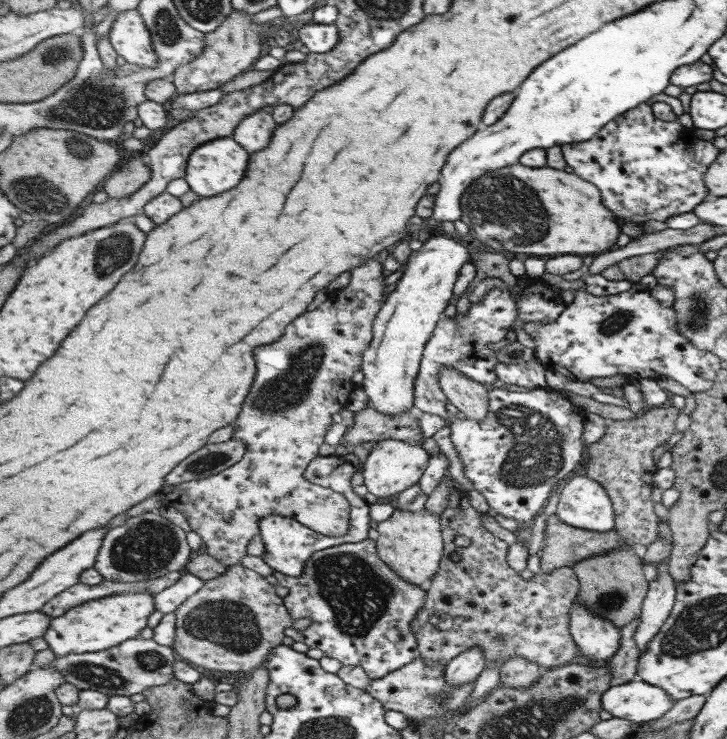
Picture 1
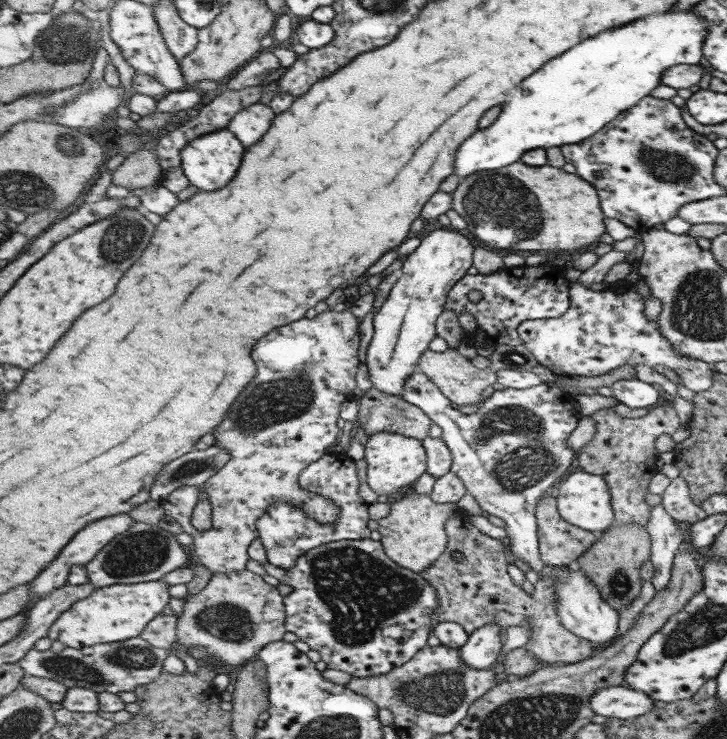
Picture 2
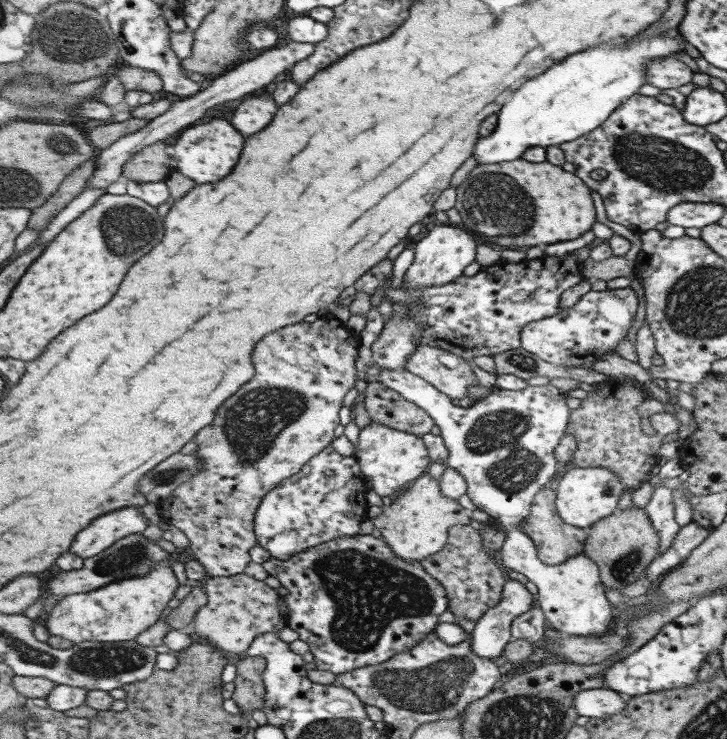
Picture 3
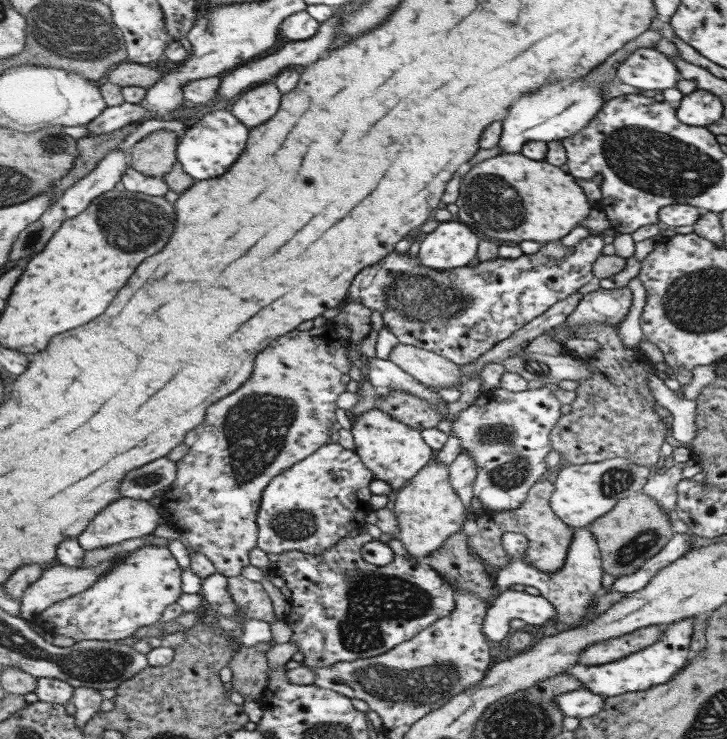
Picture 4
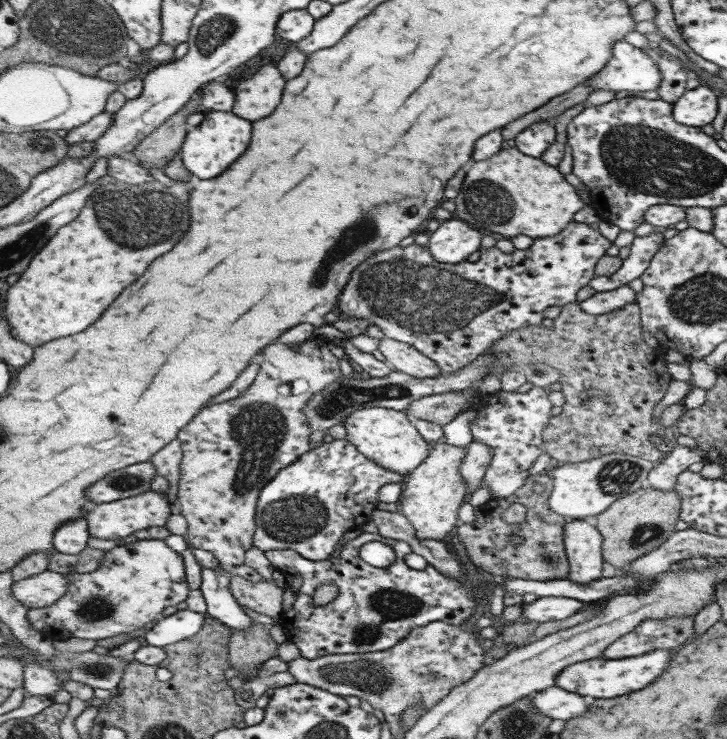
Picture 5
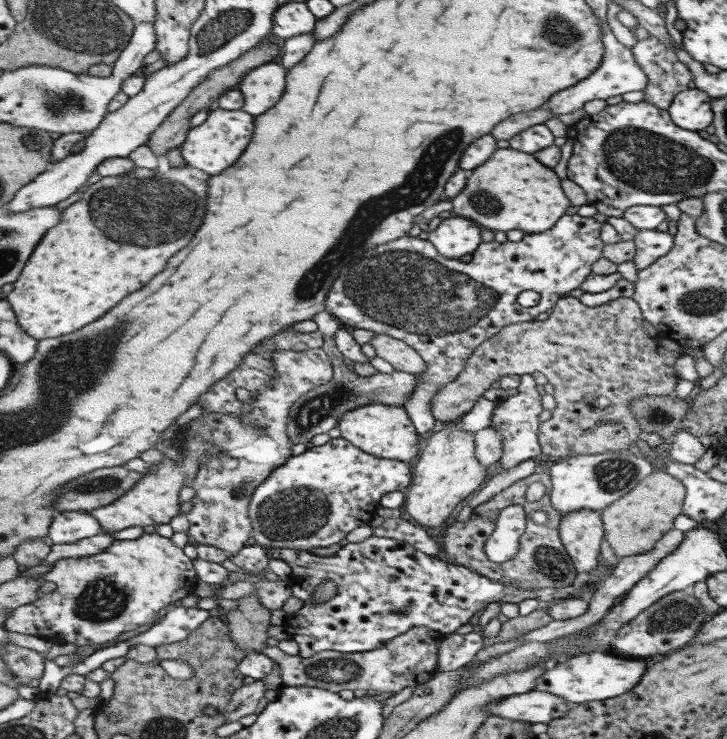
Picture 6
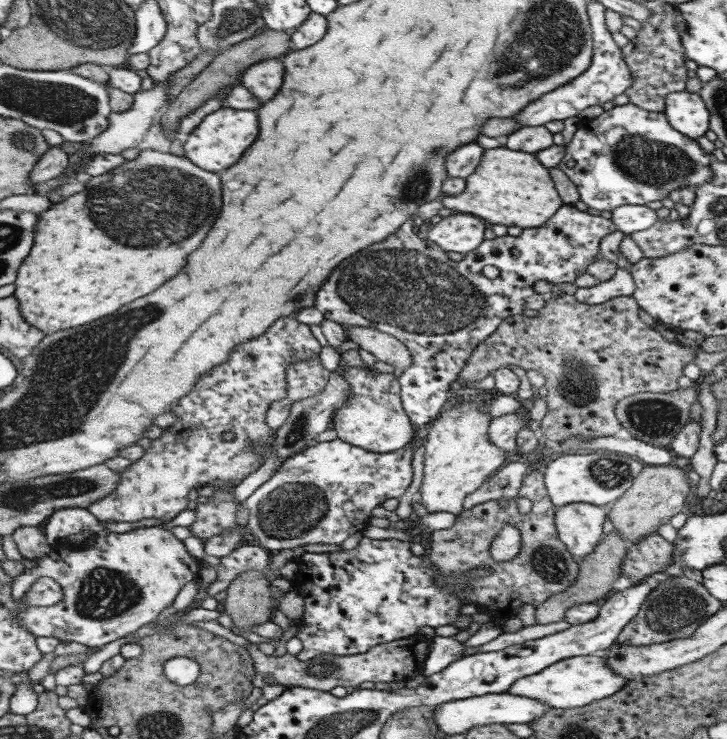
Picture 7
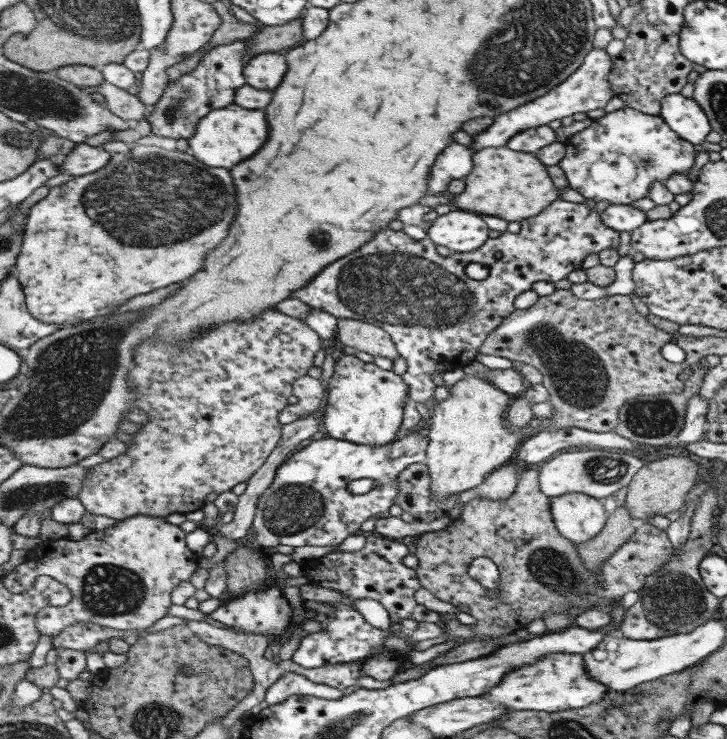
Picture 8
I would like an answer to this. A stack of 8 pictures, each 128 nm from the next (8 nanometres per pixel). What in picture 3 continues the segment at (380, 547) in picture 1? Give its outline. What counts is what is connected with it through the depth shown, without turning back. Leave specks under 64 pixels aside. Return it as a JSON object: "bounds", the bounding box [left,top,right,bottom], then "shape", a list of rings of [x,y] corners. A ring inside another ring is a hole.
{"bounds":[371,472,472,562],"shape":[[[427,472],[418,478],[404,494],[395,498],[383,509],[381,516],[371,518],[371,522],[382,533],[384,542],[403,560],[422,562],[446,548],[450,528],[455,525],[468,525],[472,510],[465,509],[457,499],[443,495],[443,484],[431,478]]]}

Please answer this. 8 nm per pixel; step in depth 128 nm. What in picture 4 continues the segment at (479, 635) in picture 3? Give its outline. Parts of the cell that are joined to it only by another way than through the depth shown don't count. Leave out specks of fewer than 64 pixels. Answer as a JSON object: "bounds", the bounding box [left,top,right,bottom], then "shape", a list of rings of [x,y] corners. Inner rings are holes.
{"bounds":[483,589,557,642],"shape":[[[507,589],[489,605],[483,632],[489,640],[503,642],[513,632],[511,620],[543,625],[547,620],[555,621],[556,618],[557,608],[545,596]]]}

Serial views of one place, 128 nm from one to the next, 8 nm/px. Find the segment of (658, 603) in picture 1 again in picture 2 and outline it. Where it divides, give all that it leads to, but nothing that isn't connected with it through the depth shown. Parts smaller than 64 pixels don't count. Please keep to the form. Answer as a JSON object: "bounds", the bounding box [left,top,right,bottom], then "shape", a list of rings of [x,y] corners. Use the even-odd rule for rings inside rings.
{"bounds":[645,504,683,593],"shape":[[[661,504],[651,506],[650,520],[645,528],[650,534],[651,543],[650,561],[653,576],[650,583],[657,593],[669,582],[673,557],[682,544],[683,534],[677,526],[677,521],[663,510]]]}

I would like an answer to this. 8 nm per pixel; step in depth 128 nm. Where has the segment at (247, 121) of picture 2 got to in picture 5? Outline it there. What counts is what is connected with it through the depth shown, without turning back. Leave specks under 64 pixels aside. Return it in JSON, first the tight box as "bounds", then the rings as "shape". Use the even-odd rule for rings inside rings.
{"bounds":[232,65,285,122],"shape":[[[264,65],[253,76],[239,82],[232,111],[251,122],[263,120],[277,110],[285,88],[285,76],[278,65]]]}

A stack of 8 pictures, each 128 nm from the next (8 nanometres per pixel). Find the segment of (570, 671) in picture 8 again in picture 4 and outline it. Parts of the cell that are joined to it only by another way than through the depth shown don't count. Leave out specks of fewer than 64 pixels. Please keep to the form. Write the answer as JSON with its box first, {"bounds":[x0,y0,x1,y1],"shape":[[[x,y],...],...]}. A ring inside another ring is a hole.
{"bounds":[569,617,695,697],"shape":[[[695,617],[683,618],[674,623],[669,623],[663,629],[663,636],[653,645],[649,645],[615,662],[608,662],[599,666],[585,666],[582,662],[569,669],[579,681],[585,683],[589,689],[605,697],[614,697],[623,693],[642,692],[655,685],[665,685],[674,678],[689,660],[692,652],[689,650],[691,634],[693,634],[693,620]]]}

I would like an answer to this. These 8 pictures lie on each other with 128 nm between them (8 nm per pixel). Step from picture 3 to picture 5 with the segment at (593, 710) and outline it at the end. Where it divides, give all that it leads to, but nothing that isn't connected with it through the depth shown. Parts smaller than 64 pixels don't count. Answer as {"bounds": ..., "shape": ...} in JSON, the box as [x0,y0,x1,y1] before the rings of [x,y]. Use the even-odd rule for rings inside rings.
{"bounds":[533,686,588,721],"shape":[[[559,686],[549,687],[533,694],[533,703],[541,713],[564,721],[581,717],[587,712],[588,697],[569,692]]]}

